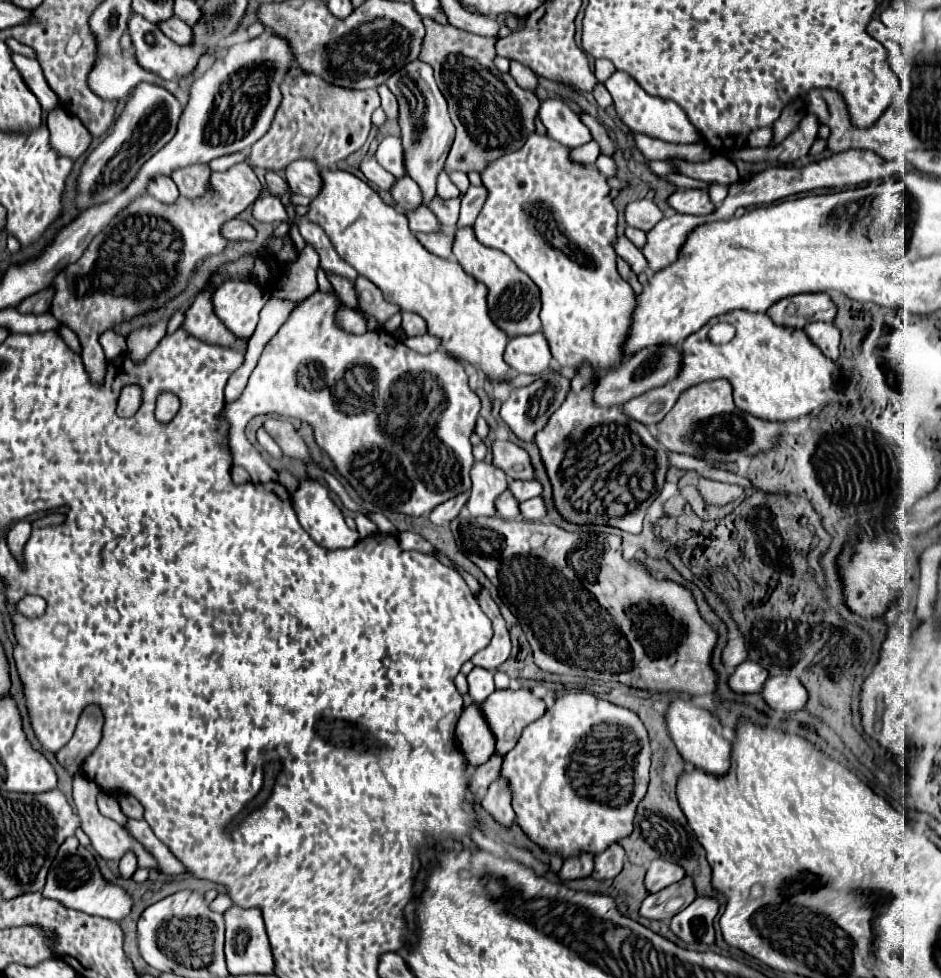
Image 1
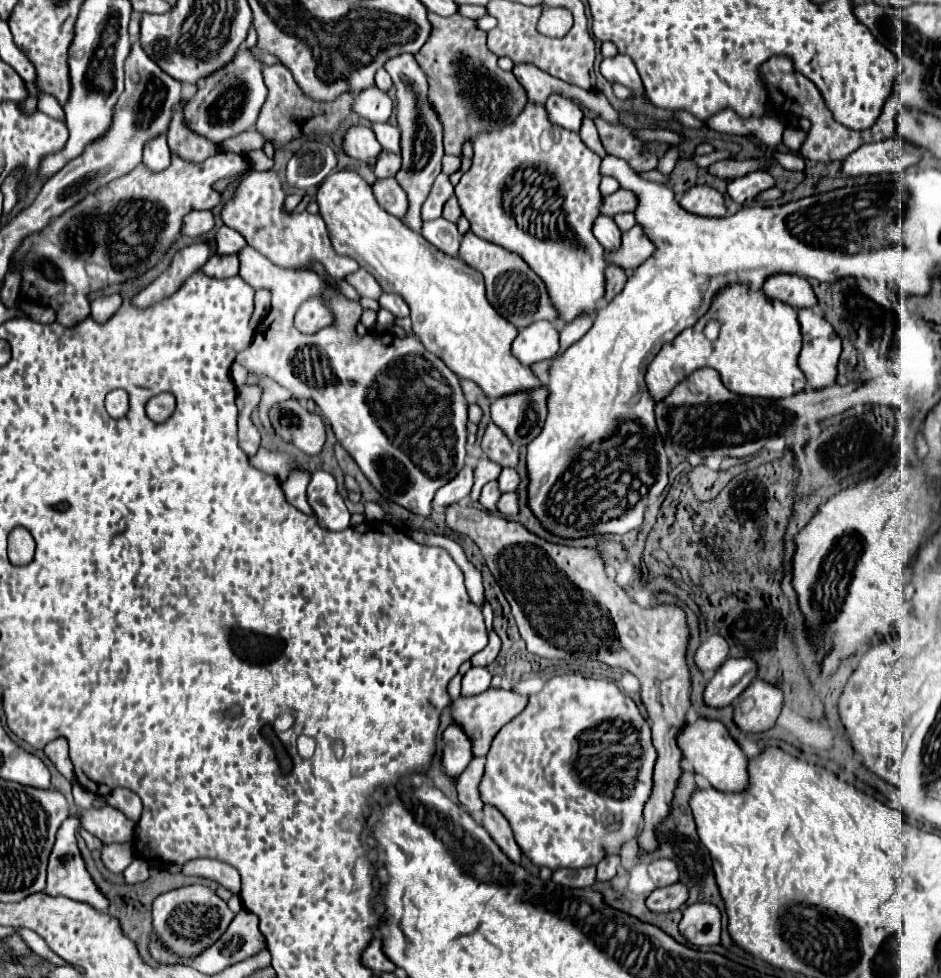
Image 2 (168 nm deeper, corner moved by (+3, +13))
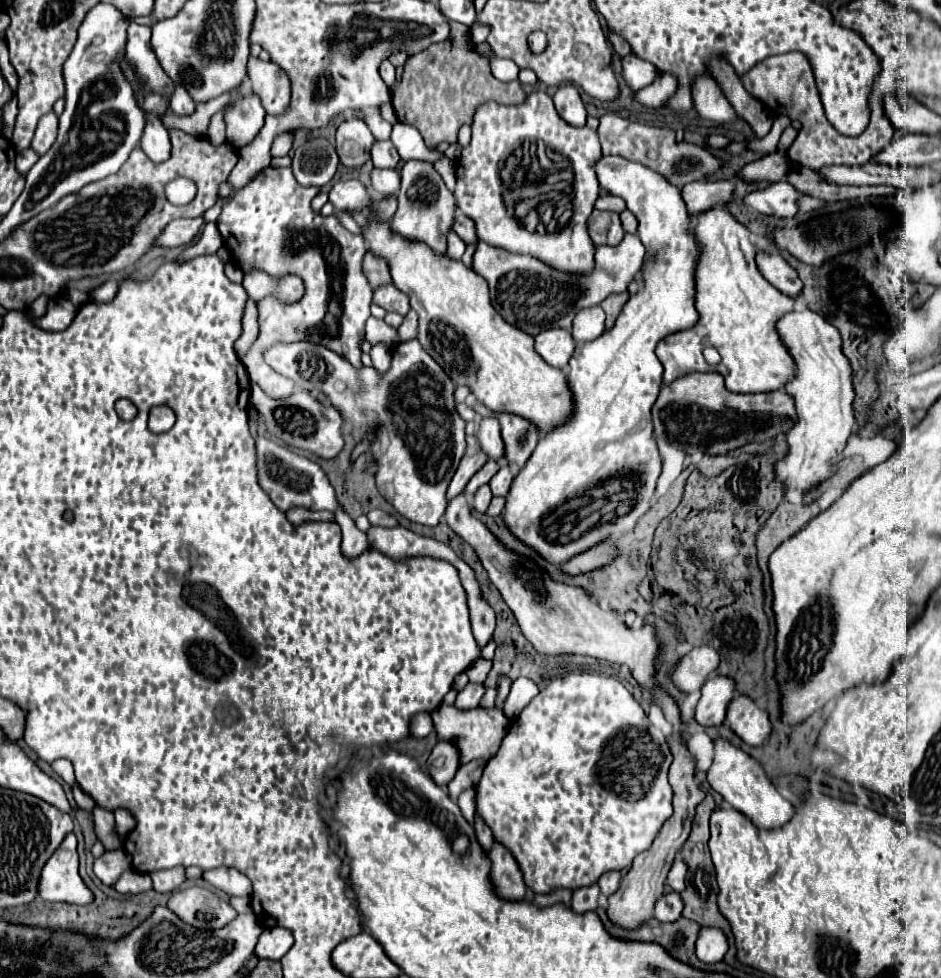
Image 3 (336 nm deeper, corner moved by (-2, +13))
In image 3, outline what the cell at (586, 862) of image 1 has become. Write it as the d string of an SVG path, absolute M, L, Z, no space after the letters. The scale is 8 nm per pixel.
M597 884L573 892L573 904L571 904L571 908L577 914L585 914L589 910L597 910L597 906L599 906L599 886Z

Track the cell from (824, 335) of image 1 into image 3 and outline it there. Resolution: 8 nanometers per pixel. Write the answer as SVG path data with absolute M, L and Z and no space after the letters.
M803 310L803 312L787 312L777 320L777 332L781 340L785 342L785 350L795 362L795 374L797 378L791 378L783 388L785 392L793 398L795 410L797 410L797 424L787 432L787 454L773 464L775 478L779 486L787 490L797 490L799 494L807 494L813 488L817 488L821 482L833 478L837 472L837 458L843 452L847 438L855 432L855 412L853 412L853 400L855 400L855 390L851 384L851 366L849 360L843 354L841 348L841 334L835 330L825 318L815 314L813 310Z

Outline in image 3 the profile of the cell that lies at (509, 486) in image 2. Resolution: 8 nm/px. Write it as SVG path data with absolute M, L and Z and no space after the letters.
M503 464L503 466L501 466L501 470L495 474L495 478L489 482L493 496L507 496L511 482L513 482L513 474L511 474L509 466L507 466L507 464Z

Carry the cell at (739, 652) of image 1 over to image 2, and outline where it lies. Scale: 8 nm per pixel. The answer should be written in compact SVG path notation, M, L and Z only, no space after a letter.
M712 634L696 650L694 660L696 660L698 668L704 672L704 676L710 678L718 670L718 666L728 658L728 652L730 652L728 642L720 634Z

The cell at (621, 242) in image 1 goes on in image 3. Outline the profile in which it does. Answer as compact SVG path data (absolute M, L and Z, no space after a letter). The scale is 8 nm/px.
M593 210L593 214L589 216L587 232L595 244L607 244L607 246L617 246L625 234L621 228L619 214L601 210Z

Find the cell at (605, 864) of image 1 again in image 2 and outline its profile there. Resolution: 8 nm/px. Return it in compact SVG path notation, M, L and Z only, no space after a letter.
M610 854L610 856L602 858L602 860L598 862L598 866L596 866L596 868L598 868L598 880L602 882L602 880L614 878L618 864L620 864L620 856L618 856L618 854Z

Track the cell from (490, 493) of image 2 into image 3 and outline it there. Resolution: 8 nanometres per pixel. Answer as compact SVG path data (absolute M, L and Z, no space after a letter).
M487 484L481 486L481 488L475 492L475 498L473 498L473 510L485 512L487 506L489 506L489 502L491 502L491 498L493 498L493 494L491 494L489 486L487 486Z

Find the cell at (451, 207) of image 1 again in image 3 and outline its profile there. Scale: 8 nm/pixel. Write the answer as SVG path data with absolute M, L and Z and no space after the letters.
M461 212L457 214L457 222L453 224L455 234L465 242L465 244L477 244L477 234L475 234L475 222L471 218L465 218Z

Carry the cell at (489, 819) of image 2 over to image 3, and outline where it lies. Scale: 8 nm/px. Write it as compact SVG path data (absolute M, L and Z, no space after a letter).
M493 844L493 850L489 852L491 860L491 872L489 880L493 884L493 890L497 890L497 896L517 902L525 898L525 882L523 874L515 862L513 856L509 856L507 850L503 850L501 844Z

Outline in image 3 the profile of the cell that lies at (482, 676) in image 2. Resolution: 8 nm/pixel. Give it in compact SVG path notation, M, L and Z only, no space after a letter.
M467 684L467 686L457 694L455 706L457 706L459 710L477 708L483 694L485 694L485 686L483 686L483 684Z

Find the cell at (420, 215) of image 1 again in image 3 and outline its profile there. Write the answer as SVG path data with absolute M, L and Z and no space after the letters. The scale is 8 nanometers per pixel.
M373 168L371 170L371 186L375 194L381 194L381 196L395 194L399 180L401 180L399 174L391 168Z

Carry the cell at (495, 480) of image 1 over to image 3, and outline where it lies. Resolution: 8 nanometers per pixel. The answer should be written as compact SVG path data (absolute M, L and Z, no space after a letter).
M487 460L487 464L485 464L485 466L483 466L483 468L469 480L465 492L467 492L467 494L475 494L479 486L487 484L487 482L497 474L497 470L499 470L499 464L497 464L495 460Z

